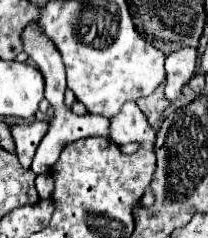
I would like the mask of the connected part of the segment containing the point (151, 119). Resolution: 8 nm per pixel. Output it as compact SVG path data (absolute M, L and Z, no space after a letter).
M156 87L152 95L148 95L146 99L138 99L136 105L142 109L142 113L146 115L148 123L150 123L154 129L158 129L158 127L160 127L160 125L158 125L158 123L160 123L160 117L162 117L164 109L166 109L170 103L166 101L164 91L162 91L160 87Z

